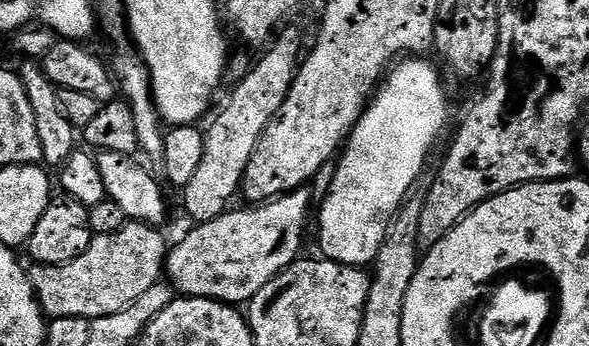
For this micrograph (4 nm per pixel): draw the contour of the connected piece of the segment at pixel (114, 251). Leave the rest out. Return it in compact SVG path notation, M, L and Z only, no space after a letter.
M126 222L123 229L110 235L94 235L87 253L63 265L34 266L29 271L37 306L49 319L83 317L90 321L127 309L147 289L162 282L167 242L156 227Z

